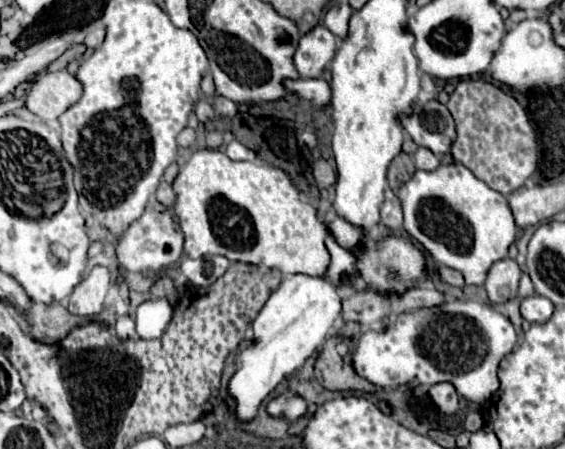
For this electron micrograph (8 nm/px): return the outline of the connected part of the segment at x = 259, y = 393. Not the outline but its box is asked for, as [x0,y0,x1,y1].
[229,237,355,423]

